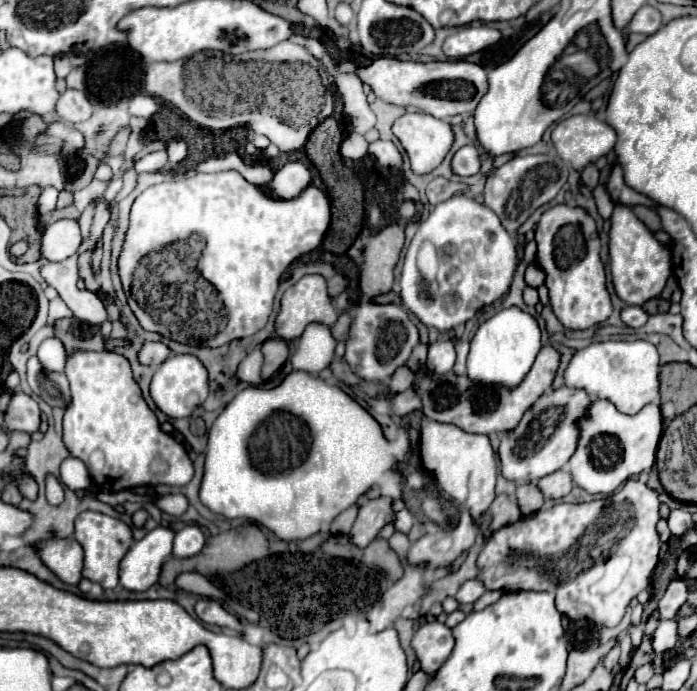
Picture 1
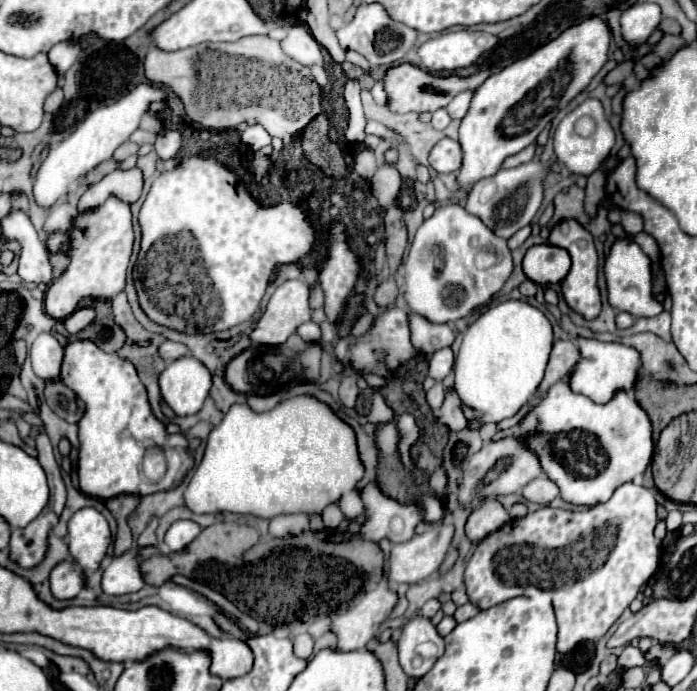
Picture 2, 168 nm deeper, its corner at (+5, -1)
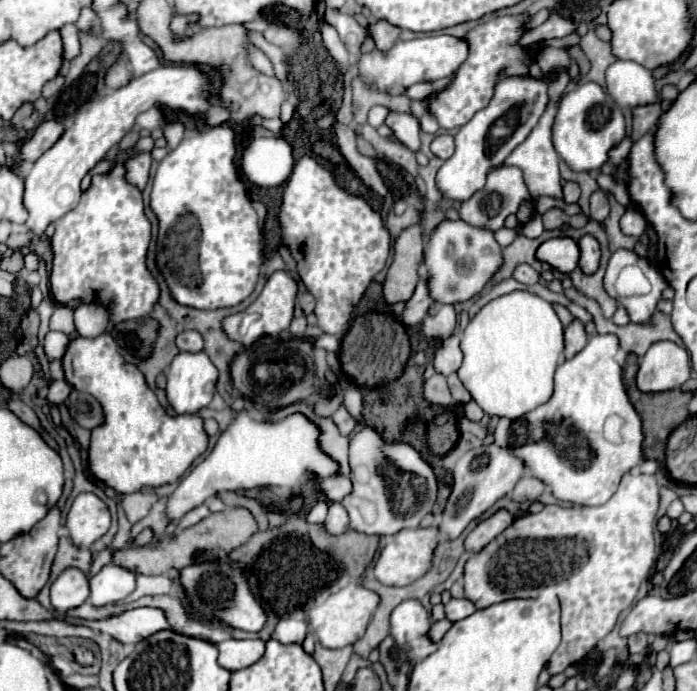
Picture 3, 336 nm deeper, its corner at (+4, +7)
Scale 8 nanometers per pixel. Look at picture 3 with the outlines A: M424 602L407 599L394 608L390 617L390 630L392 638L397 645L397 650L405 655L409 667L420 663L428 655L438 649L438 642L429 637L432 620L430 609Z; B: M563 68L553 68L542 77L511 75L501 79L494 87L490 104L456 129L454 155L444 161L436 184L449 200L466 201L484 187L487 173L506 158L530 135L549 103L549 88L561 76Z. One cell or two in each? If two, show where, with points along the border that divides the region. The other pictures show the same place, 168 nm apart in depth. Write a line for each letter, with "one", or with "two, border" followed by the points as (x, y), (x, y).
A: one
B: one

